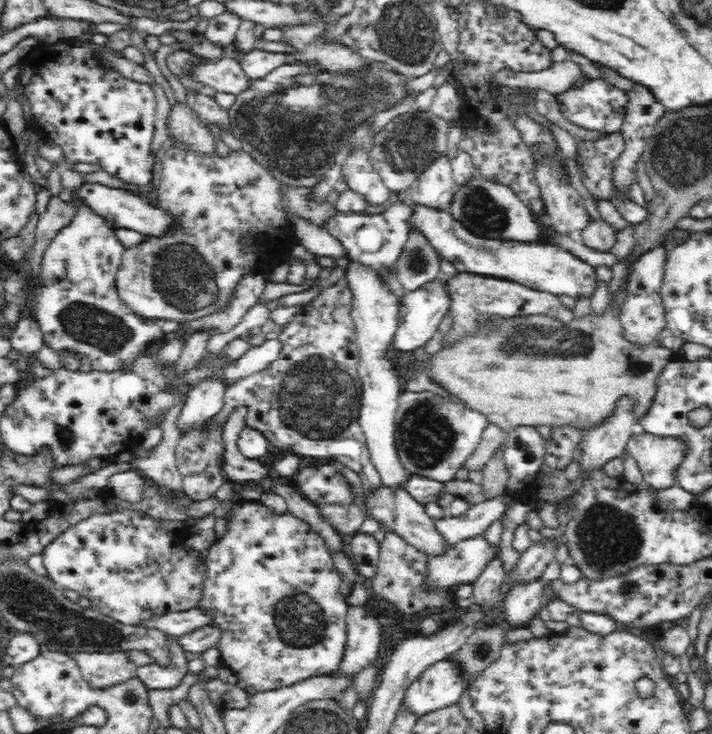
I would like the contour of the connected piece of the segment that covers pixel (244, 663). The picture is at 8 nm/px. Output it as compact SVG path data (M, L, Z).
M212 495L199 501L193 501L192 508L187 510L186 516L185 525L189 525L190 521L194 521L195 524L196 521L202 520L202 518L206 518L206 516L212 516L212 518L216 518L216 520L226 520L224 536L218 539L215 544L206 551L206 576L203 578L200 598L198 598L196 607L202 611L206 611L206 615L210 617L209 625L221 631L221 637L216 647L219 649L222 657L223 664L221 667L228 668L228 670L236 676L234 686L238 686L238 688L242 688L244 691L246 691L247 688L252 688L258 693L274 691L285 688L286 686L293 686L307 679L329 675L329 672L333 671L342 660L347 637L347 604L341 594L338 593L341 577L337 572L331 553L326 547L322 536L319 536L317 532L308 528L308 525L302 522L296 515L289 512L278 514L278 512L270 510L268 506L264 506L257 498L252 496L244 496L240 502L230 502L230 499L220 500L220 498Z

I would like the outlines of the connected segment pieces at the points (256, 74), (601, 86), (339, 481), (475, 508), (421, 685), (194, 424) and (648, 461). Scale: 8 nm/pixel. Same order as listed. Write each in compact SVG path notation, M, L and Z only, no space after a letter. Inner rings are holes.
M254 48L246 51L246 54L240 56L240 65L242 71L250 79L262 78L270 74L274 68L282 64L290 64L292 61L285 54L274 51L265 51L260 48Z
M601 78L590 80L581 88L568 90L558 99L561 112L568 121L578 127L606 135L619 132L622 128L627 116L628 102L629 97L626 91L618 90L616 86L608 84Z
M334 462L299 469L296 482L299 492L316 505L352 503L354 499L352 489Z
M504 495L496 496L492 500L483 501L477 505L467 505L467 510L457 517L443 517L433 520L436 533L442 541L452 547L454 544L484 534L487 528L502 518L506 512Z
M447 659L438 661L423 670L408 686L401 708L419 717L453 705L468 688L457 664Z
M204 381L190 389L184 396L175 427L181 433L201 427L222 408L225 388L217 381Z
M641 430L632 435L623 452L636 459L643 482L660 490L678 486L676 472L688 456L688 443L682 437Z

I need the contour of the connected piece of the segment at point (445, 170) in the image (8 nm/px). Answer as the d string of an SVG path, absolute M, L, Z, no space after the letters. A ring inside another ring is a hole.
M443 153L438 160L434 160L424 172L417 175L409 189L414 202L448 210L457 190L448 156Z

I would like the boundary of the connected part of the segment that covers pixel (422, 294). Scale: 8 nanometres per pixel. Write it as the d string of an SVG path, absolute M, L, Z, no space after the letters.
M434 277L418 288L405 292L399 305L398 324L393 336L394 350L405 353L424 347L434 334L442 315L450 309L450 306L448 283L440 278Z

